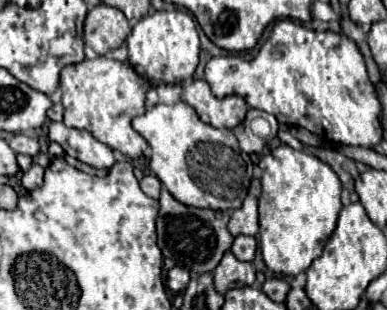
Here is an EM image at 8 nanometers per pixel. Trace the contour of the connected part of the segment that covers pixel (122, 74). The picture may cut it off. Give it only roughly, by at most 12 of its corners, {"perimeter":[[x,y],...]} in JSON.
{"perimeter":[[108,57],[60,73],[64,125],[138,159],[146,81]]}

